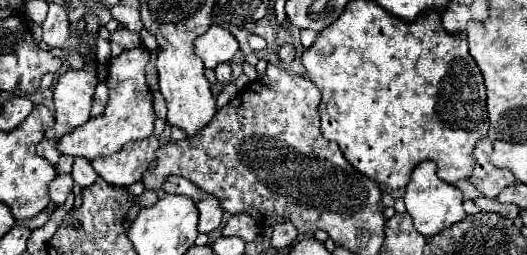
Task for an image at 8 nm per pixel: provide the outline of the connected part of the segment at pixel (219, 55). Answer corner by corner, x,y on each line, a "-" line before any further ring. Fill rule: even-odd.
210,25
210,29
196,39
194,51
206,67
214,69
220,63
232,61
234,53
238,51
238,41
232,37
228,29
220,25

